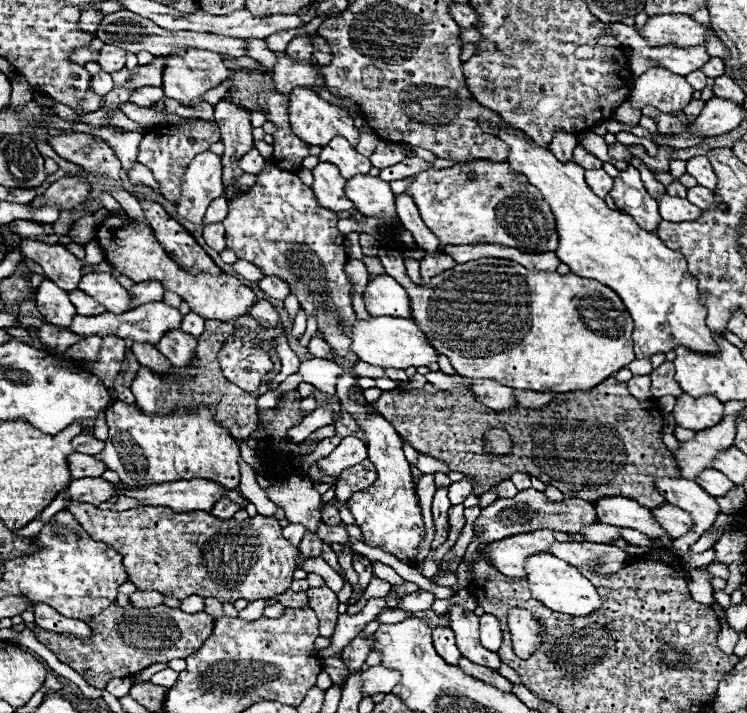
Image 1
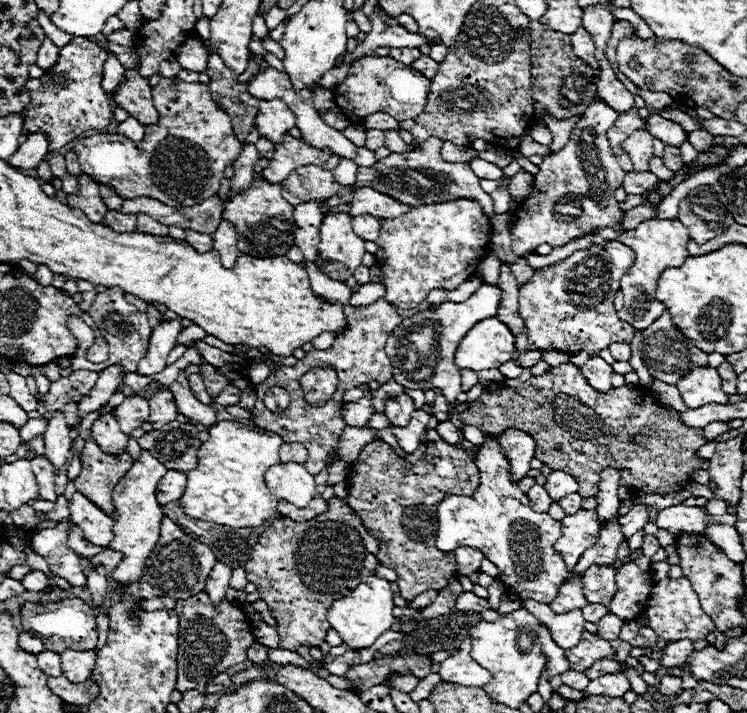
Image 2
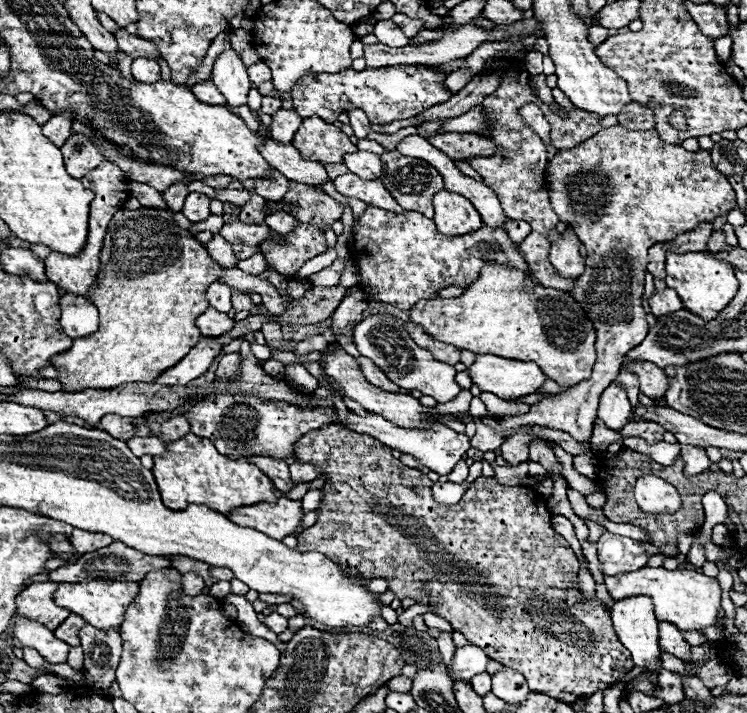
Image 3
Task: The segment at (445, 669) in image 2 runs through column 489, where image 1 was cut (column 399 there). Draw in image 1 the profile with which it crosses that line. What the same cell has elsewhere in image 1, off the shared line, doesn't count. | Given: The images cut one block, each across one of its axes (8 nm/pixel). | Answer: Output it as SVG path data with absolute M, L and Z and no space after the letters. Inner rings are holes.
M374 666L368 668L368 672L362 672L362 680L364 680L364 696L372 696L378 692L388 694L396 686L396 682L400 682L400 672L384 666Z

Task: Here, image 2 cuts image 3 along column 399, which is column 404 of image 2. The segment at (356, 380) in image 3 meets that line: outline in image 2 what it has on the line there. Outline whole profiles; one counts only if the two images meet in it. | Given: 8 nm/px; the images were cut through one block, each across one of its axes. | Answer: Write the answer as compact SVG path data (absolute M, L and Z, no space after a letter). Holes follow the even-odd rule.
M398 394L384 404L384 412L392 426L406 426L414 410L414 400L408 394Z

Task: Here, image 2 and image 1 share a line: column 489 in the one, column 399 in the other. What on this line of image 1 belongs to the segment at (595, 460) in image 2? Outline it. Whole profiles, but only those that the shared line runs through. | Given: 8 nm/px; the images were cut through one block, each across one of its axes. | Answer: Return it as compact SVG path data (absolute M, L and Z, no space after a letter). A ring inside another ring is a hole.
M614 376L594 386L588 392L576 392L570 400L562 404L550 404L542 410L530 408L514 408L514 410L490 410L482 402L476 400L470 390L438 390L432 384L424 388L408 388L406 382L398 382L398 388L392 392L384 392L372 404L392 426L396 432L406 438L418 452L438 458L448 464L450 470L460 472L464 476L476 478L476 496L488 492L494 484L508 480L514 472L524 472L540 478L546 484L552 484L564 492L568 498L584 498L594 502L600 496L624 496L640 502L646 508L658 508L668 504L664 496L654 488L656 478L682 478L674 458L668 454L666 444L662 442L662 412L654 398L636 400L624 382L616 382ZM492 428L502 428L512 436L512 452L510 455L498 457L484 452L484 434Z

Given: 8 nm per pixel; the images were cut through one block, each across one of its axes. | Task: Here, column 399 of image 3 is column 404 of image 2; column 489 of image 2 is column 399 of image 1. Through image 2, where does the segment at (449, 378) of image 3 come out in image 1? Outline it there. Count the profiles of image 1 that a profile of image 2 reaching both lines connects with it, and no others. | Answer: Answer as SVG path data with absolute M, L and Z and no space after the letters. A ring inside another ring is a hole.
M388 274L368 282L364 290L364 302L370 316L396 316L412 318L410 298L406 290Z

